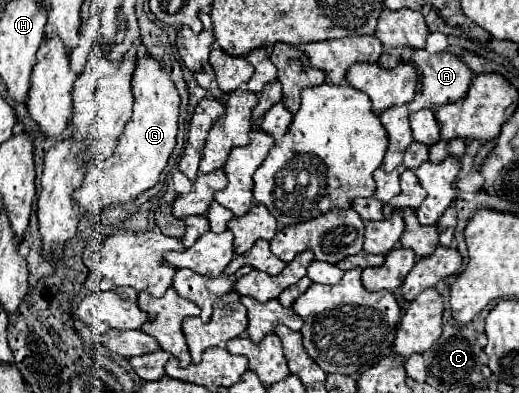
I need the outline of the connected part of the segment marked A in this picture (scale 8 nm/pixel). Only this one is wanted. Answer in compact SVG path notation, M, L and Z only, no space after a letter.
M406 47L402 51L402 61L410 61L416 65L420 79L422 79L422 89L418 99L414 99L414 103L410 103L410 111L418 111L422 107L438 107L444 103L454 103L456 99L462 99L468 93L468 87L474 79L474 71L462 61L460 55L450 53L450 51L442 51L442 53L428 53L426 49L412 49Z

